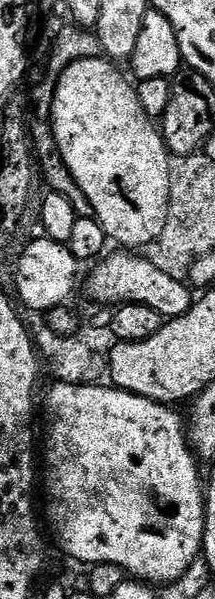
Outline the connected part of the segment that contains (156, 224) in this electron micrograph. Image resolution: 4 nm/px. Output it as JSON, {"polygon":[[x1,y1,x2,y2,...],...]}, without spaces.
{"polygon":[[102,57,77,60,64,68,52,102,52,132,73,180,93,206,94,218,101,224,108,239,112,243,120,242,123,248,150,247,159,241,162,229,165,228,170,208,173,158,156,123,145,112,145,108,141,108,136,83,115,66,118,65,114,61]]}

